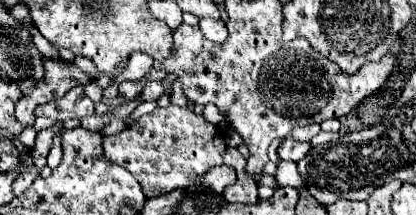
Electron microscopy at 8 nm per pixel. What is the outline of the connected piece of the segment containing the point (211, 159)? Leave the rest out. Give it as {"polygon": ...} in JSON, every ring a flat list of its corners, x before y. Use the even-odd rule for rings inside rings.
{"polygon":[[156,107,152,113,142,115,134,125,118,135,104,139,104,155,110,163,124,167,140,183,146,197,162,195,188,185,192,175,202,175,210,167,222,165,226,151,226,135,220,127,194,115,190,107]]}

